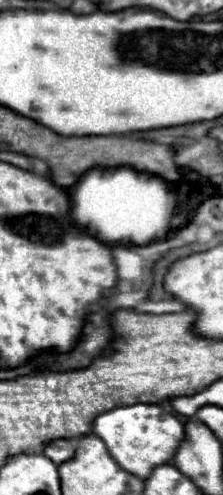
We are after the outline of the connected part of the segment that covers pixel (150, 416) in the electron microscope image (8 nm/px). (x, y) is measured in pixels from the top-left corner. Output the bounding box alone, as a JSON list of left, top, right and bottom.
[94,403,186,479]

